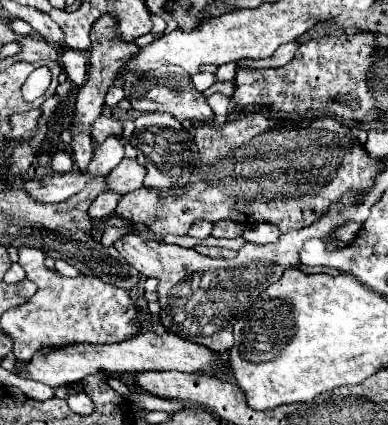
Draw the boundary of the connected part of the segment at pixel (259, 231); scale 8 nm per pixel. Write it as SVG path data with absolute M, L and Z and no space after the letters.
M256 223L248 229L244 229L244 235L242 235L246 241L252 241L252 243L260 243L260 245L268 245L268 243L274 243L278 237L280 237L280 229L272 223Z

